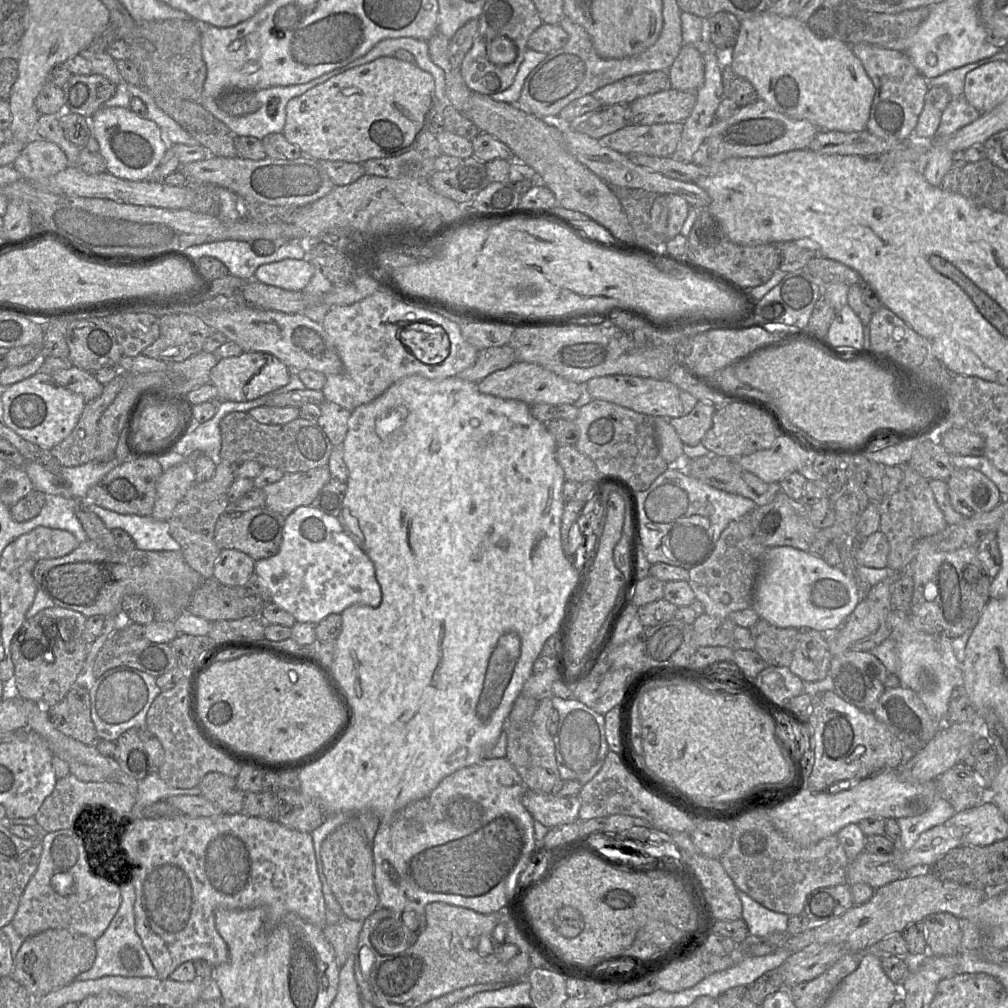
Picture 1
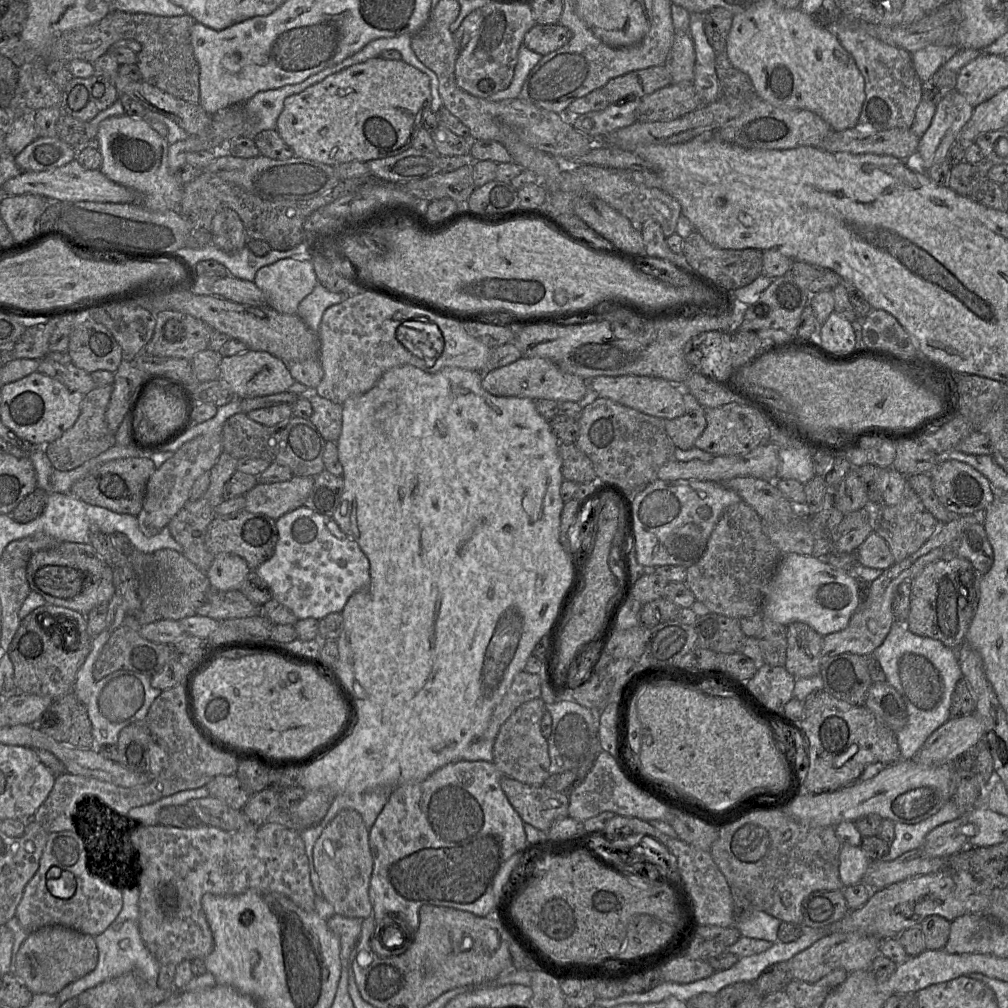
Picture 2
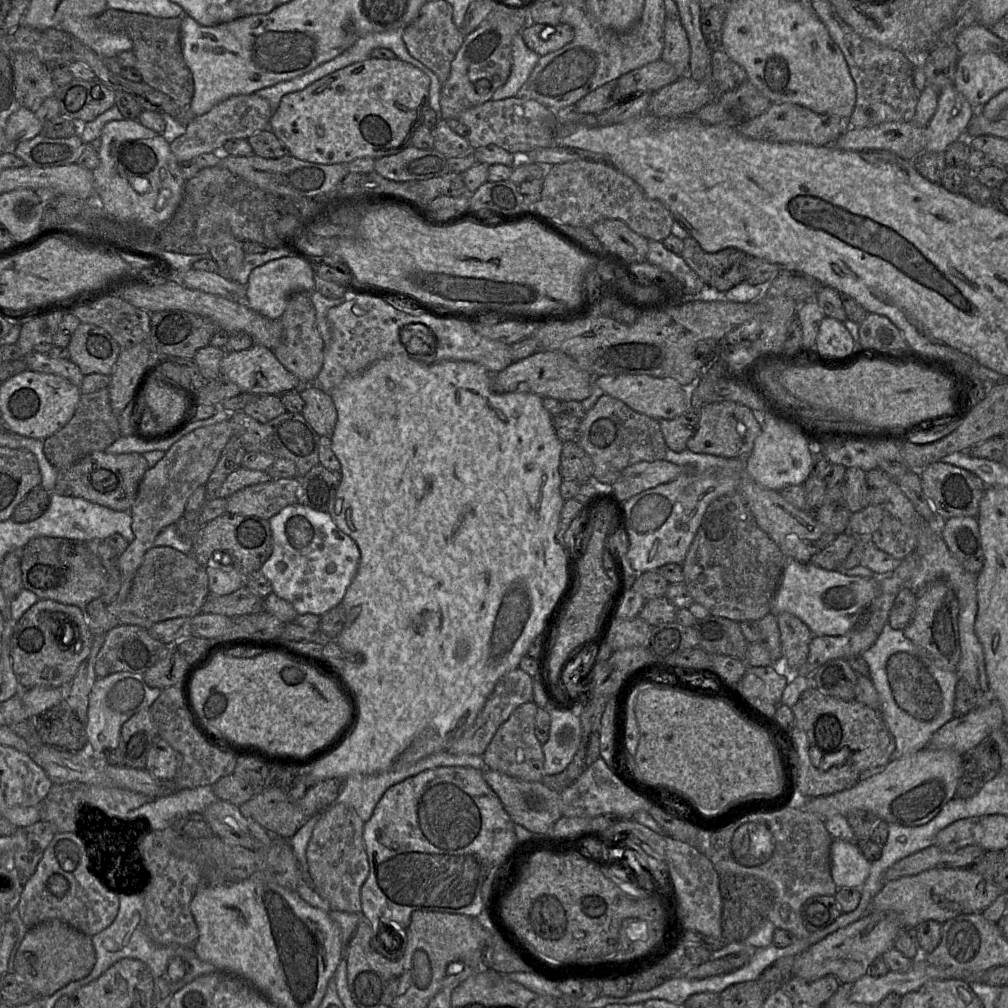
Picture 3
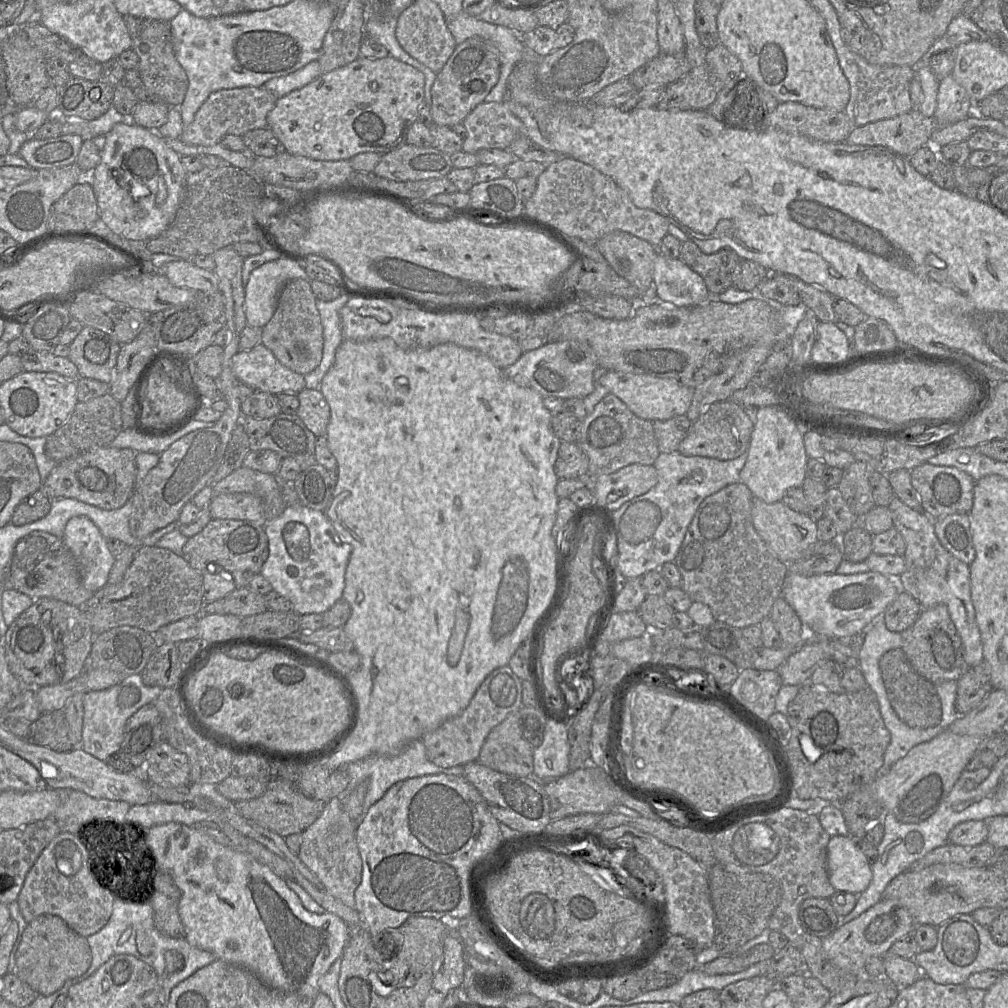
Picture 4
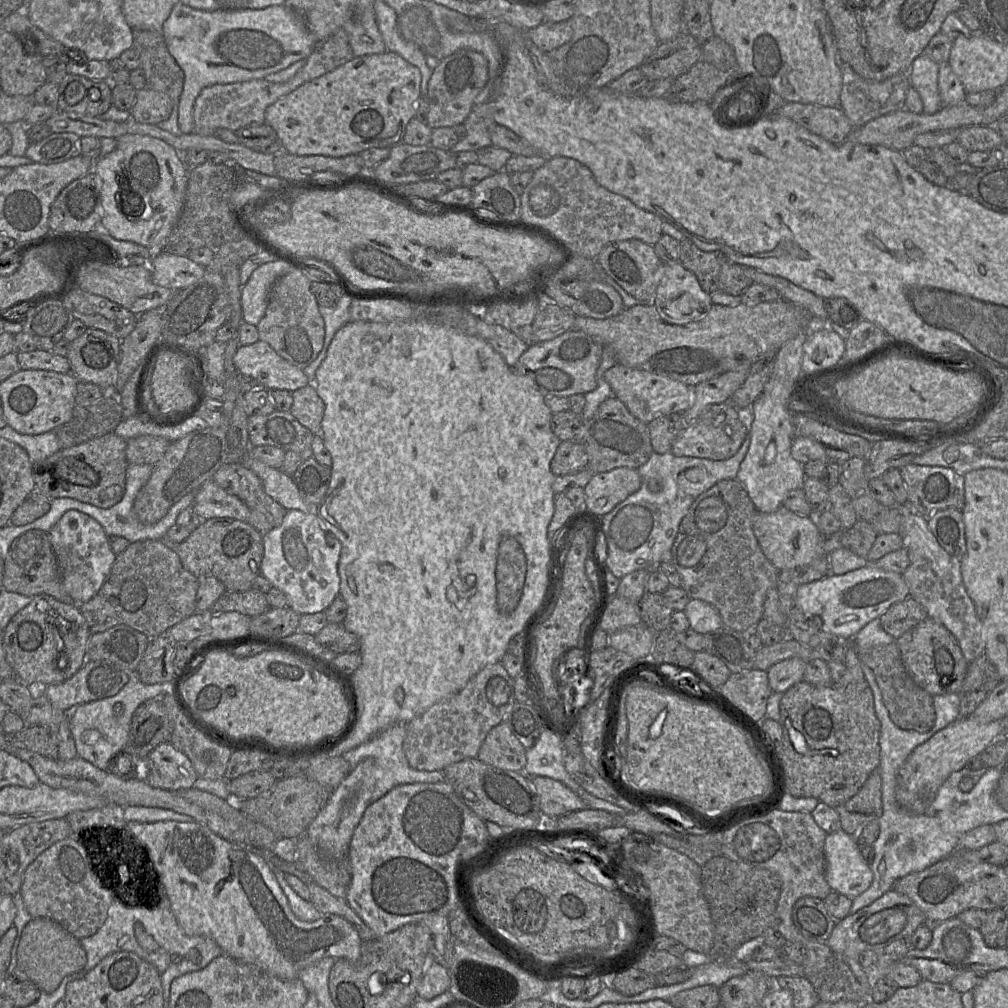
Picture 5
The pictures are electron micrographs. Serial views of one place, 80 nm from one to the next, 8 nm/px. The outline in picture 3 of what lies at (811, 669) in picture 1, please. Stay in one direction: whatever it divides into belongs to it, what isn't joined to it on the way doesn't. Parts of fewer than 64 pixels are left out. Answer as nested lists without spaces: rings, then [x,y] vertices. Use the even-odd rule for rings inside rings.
[[[788,612],[776,615],[782,647],[782,666],[788,673],[797,673],[806,663],[809,644],[814,637],[799,618]]]

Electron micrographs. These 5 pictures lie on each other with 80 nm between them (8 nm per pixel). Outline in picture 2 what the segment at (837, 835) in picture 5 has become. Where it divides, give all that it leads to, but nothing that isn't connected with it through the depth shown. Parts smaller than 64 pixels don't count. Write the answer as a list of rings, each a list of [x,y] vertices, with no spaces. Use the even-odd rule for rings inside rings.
[[[842,844],[839,854],[839,876],[844,887],[862,882],[871,863],[860,846]]]

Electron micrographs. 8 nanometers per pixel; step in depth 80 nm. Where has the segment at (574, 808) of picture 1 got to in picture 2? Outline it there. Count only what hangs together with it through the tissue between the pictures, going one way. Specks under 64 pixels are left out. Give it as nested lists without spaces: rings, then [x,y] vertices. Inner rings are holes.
[[[503,777],[500,785],[523,822],[541,832],[547,832],[553,822],[568,816],[568,793],[555,792],[545,785],[524,784],[509,777]]]

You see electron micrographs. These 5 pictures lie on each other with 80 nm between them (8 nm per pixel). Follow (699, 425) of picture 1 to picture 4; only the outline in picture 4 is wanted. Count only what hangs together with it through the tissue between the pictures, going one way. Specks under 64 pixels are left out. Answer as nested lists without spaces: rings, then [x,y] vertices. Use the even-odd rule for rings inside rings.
[[[685,414],[652,421],[660,453],[678,451],[679,444],[687,436],[692,423]]]

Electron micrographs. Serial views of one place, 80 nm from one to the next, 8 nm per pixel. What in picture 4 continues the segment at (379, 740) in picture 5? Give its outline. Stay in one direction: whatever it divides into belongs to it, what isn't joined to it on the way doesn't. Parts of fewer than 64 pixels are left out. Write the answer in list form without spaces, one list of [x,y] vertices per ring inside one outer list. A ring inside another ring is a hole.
[[[415,740],[408,744],[402,752],[396,755],[372,755],[365,759],[351,762],[346,765],[346,772],[349,776],[350,790],[356,788],[360,784],[367,784],[367,792],[363,802],[363,812],[365,814],[372,805],[384,796],[391,786],[400,781],[437,774],[462,776],[463,766],[443,768],[435,765],[427,758],[425,746],[422,741]]]

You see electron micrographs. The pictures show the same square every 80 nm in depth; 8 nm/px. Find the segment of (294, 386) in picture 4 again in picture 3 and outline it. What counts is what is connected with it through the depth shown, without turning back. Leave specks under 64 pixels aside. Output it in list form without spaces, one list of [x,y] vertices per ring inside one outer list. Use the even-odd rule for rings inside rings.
[[[262,346],[236,352],[226,352],[220,362],[220,375],[236,384],[242,393],[255,395],[278,395],[295,390],[301,380],[288,371],[276,358],[273,351]]]

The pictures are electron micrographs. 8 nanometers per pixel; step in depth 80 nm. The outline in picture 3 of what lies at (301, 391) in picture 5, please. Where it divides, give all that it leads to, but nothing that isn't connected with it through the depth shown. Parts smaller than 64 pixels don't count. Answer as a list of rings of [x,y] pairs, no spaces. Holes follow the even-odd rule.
[[[308,387],[300,397],[304,401],[301,415],[318,435],[330,438],[337,422],[337,410],[330,394]]]

